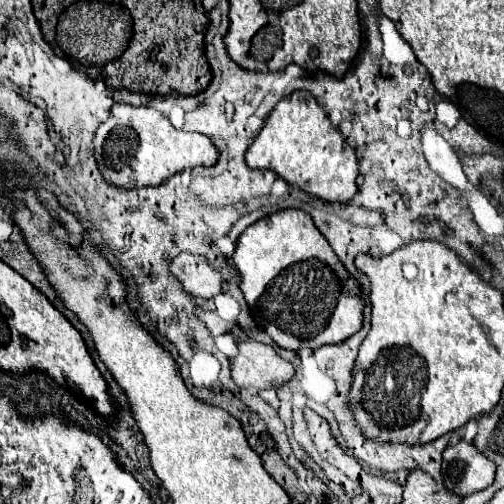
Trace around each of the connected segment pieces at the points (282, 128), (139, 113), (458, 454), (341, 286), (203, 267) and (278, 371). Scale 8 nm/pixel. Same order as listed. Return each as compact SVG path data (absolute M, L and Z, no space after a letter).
M283 98L275 110L265 120L261 132L257 134L255 142L247 148L245 162L253 170L271 170L279 178L283 178L289 186L297 186L303 192L311 194L313 198L319 198L323 202L349 202L357 192L357 176L359 166L353 148L345 142L341 132L331 126L325 110L317 104L315 98Z
M115 104L109 118L97 128L93 146L93 156L105 182L117 188L159 186L167 178L187 168L209 168L217 162L217 150L207 136L175 130L165 116L147 106Z
M461 440L457 446L443 452L441 476L453 494L465 498L493 484L495 464L485 460L485 456L481 456L473 444Z
M279 210L251 224L237 240L233 264L251 316L285 350L341 344L361 330L363 298L329 242L301 210Z
M179 254L171 260L169 270L193 298L213 298L221 292L221 276L203 256Z
M243 340L237 342L239 354L231 358L231 378L239 388L245 390L265 390L265 388L279 388L293 376L293 366L279 358L273 346Z

